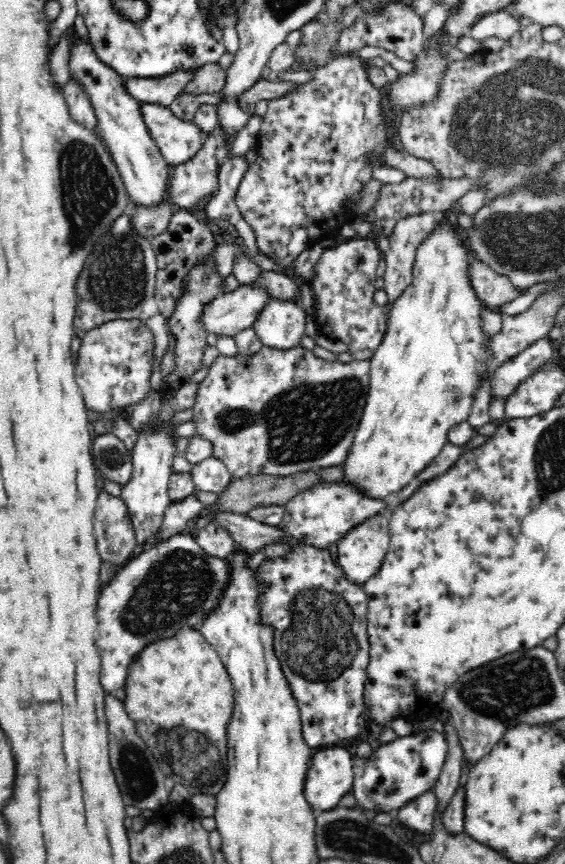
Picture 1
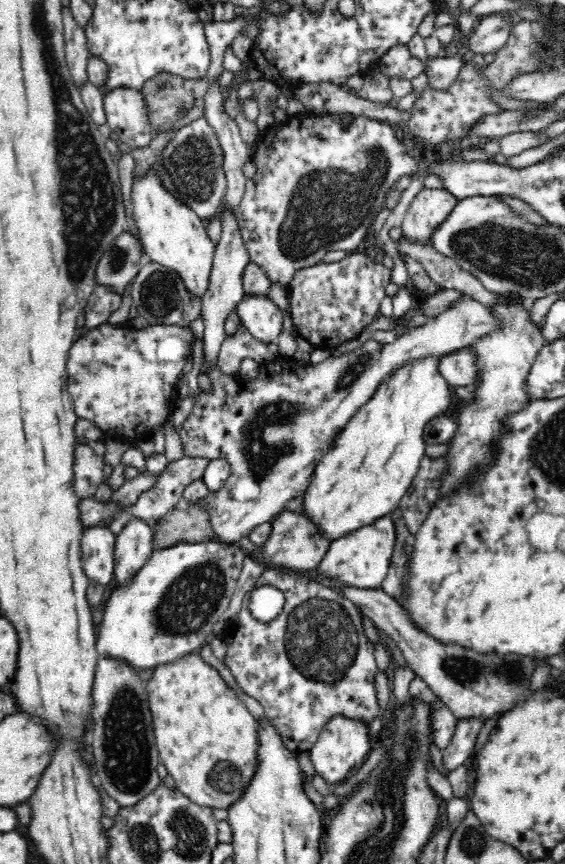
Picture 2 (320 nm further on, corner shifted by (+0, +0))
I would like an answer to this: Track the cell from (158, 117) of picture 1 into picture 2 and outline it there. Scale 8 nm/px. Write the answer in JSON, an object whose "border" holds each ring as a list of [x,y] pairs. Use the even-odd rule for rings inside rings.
{"border":[[[127,86],[118,87],[106,92],[103,96],[103,109],[107,125],[112,130],[112,135],[120,142],[126,143],[132,149],[146,148],[150,146],[154,138],[154,127],[150,123],[150,111],[148,103],[144,99],[142,91]]]}

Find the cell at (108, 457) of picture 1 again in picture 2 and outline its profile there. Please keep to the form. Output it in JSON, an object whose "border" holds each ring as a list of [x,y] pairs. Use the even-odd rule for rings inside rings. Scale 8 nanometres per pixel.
{"border":[[[89,445],[76,446],[74,456],[74,487],[80,500],[92,497],[106,482],[110,466],[107,466],[103,456],[99,456]]]}

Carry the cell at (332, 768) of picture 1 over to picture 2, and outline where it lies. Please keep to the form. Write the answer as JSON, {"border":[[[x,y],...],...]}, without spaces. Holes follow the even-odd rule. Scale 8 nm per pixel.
{"border":[[[334,716],[334,720],[326,724],[323,732],[320,732],[319,740],[308,753],[316,773],[320,774],[328,785],[338,785],[346,781],[356,764],[362,764],[362,760],[366,759],[372,747],[370,743],[368,726],[349,718]]]}

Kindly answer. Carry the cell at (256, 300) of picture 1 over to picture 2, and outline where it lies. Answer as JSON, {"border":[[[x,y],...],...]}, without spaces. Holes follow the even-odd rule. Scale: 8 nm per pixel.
{"border":[[[102,324],[96,329],[90,329],[86,332],[82,338],[80,338],[70,349],[70,353],[67,360],[68,371],[68,392],[72,398],[75,412],[78,418],[84,418],[91,422],[94,422],[102,432],[106,432],[108,436],[117,438],[120,440],[128,441],[130,444],[136,443],[138,440],[145,438],[158,423],[164,423],[164,420],[170,416],[172,411],[172,404],[176,398],[172,398],[174,394],[174,385],[184,364],[192,358],[192,344],[196,342],[196,336],[194,332],[190,330],[189,326],[179,326],[178,324],[154,324],[149,325],[148,328],[142,328],[142,330],[136,330],[134,327],[128,324]]]}

